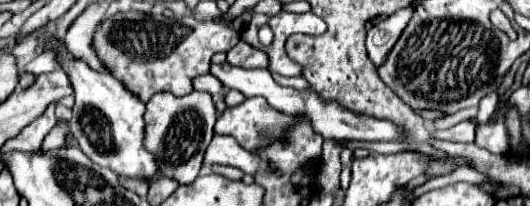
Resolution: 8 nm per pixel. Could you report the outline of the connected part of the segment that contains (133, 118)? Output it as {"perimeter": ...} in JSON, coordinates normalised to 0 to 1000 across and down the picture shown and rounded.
{"perimeter":[[[98,189],[87,238],[113,238],[117,277],[117,335],[128,354],[136,422],[140,422],[140,471],[143,510],[136,529],[136,578],[132,578],[132,636],[143,665],[151,723],[158,752],[166,752],[177,791],[211,820],[226,859],[242,869],[275,869],[279,888],[291,888],[302,820],[294,801],[294,772],[287,743],[275,733],[272,714],[272,539],[275,510],[260,490],[260,471],[242,442],[219,374],[200,364],[200,354],[181,354],[166,335],[158,296],[140,286],[109,189]]]}

